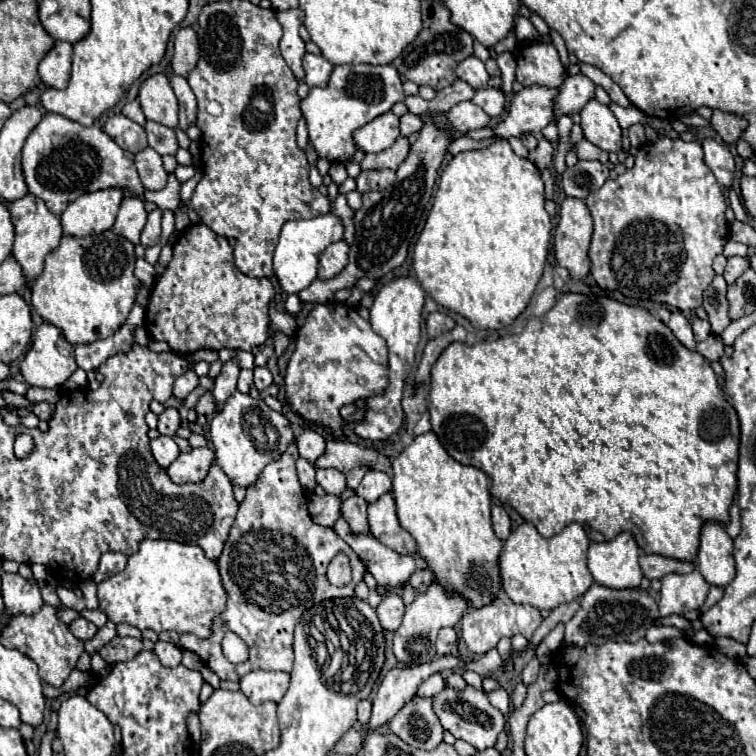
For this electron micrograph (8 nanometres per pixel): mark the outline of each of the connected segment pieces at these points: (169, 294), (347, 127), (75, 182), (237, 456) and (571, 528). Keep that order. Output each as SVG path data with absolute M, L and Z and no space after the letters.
M195 223L183 231L173 245L173 259L165 273L155 281L151 289L149 309L145 313L145 329L151 339L167 341L175 353L187 355L199 349L243 349L249 351L263 345L269 327L269 303L275 297L275 289L269 279L253 279L237 269L233 263L233 249L225 237L215 235L207 225Z
M337 65L327 87L311 87L299 107L317 157L331 163L345 163L357 151L353 133L375 117L387 113L397 101L405 101L405 93L393 65Z
M45 113L41 123L29 133L23 145L23 175L29 193L41 197L55 215L61 215L69 203L91 191L123 187L135 195L143 193L133 153L123 151L101 127L85 127L57 113Z
M235 391L225 401L223 409L215 413L209 427L209 435L215 447L217 463L221 465L225 475L233 483L241 487L249 487L251 483L255 483L259 471L267 463L275 461L287 449L287 443L291 443L293 439L293 429L287 417L283 413L269 409L263 399L253 399L251 395L243 395Z
M533 523L519 525L505 541L499 557L505 593L515 603L533 605L541 611L551 611L563 603L577 601L593 583L593 575L587 569L589 543L591 541L579 523L567 525L551 539L541 537Z

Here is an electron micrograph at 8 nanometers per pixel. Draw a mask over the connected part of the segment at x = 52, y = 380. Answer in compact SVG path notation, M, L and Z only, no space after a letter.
M43 323L33 345L21 363L21 375L33 387L61 387L77 371L73 345L65 341L63 331L51 323Z

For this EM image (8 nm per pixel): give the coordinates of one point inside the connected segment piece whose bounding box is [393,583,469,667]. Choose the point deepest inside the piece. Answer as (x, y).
(414, 642)

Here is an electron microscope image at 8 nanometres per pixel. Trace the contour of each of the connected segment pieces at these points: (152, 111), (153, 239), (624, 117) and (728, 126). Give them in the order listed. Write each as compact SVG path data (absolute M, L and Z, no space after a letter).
M157 73L143 81L139 89L139 103L145 119L165 127L177 127L177 97L169 85L167 75Z
M155 209L153 213L149 213L147 225L141 233L141 245L147 249L157 245L159 239L161 239L161 209Z
M609 103L609 109L617 115L617 121L619 121L620 127L627 129L629 125L635 125L635 123L643 123L647 125L647 117L645 113L641 113L637 107L621 107L617 103Z
M715 109L713 117L711 117L711 125L725 143L735 143L741 139L741 133L745 131L747 119L743 119L741 115L735 115L735 113Z

